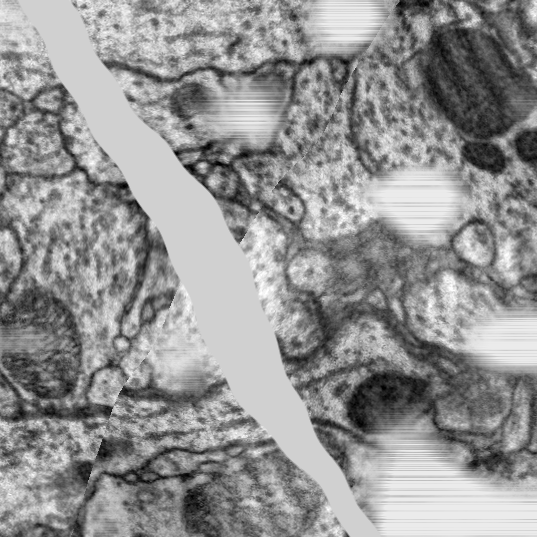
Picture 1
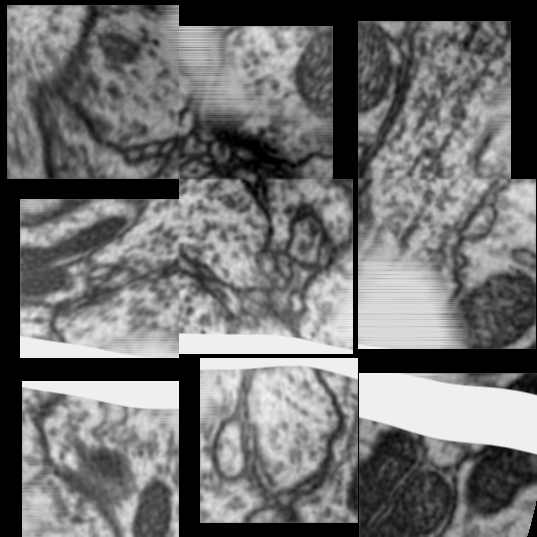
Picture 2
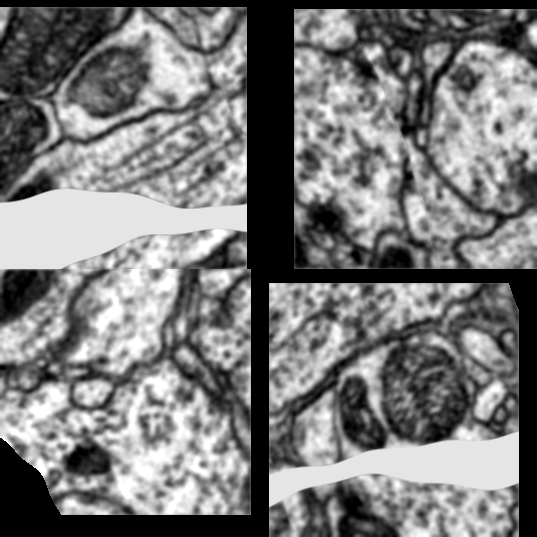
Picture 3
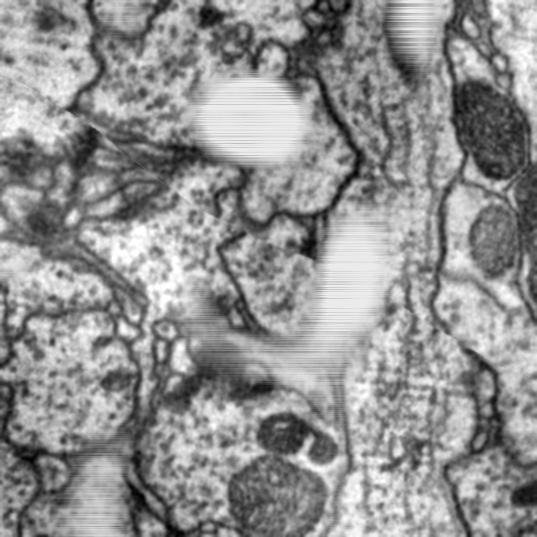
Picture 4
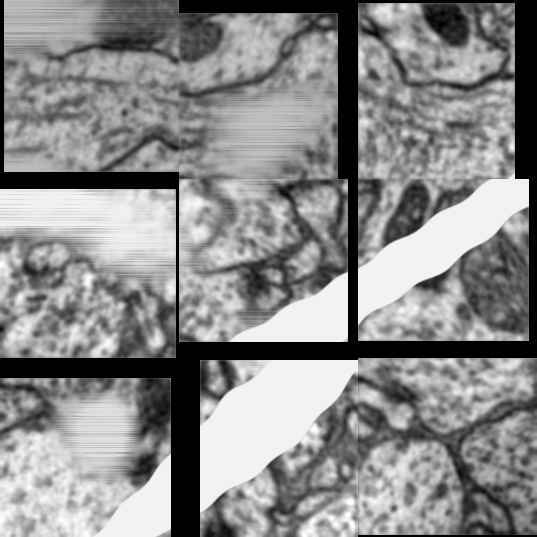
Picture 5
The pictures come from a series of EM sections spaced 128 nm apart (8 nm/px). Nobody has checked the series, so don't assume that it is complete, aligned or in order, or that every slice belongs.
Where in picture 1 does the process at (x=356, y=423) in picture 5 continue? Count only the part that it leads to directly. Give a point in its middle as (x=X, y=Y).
(x=223, y=182)

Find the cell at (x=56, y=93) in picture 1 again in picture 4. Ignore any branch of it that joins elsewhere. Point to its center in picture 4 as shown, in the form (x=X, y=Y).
(x=54, y=472)

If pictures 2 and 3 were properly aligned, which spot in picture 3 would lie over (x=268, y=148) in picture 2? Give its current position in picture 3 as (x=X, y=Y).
(x=358, y=505)

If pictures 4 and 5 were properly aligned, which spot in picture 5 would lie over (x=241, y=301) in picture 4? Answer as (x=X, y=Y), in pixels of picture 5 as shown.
(x=260, y=261)

